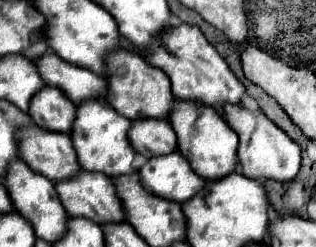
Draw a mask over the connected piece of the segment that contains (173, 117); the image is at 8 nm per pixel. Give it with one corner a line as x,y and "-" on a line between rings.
176,102
172,106
172,114
168,116
168,122
172,124
172,130
178,138
178,152
188,158
192,170
208,180
224,178
226,174
234,172
236,166
236,146
238,136
236,132
224,122
224,118
210,106
204,106
202,102

